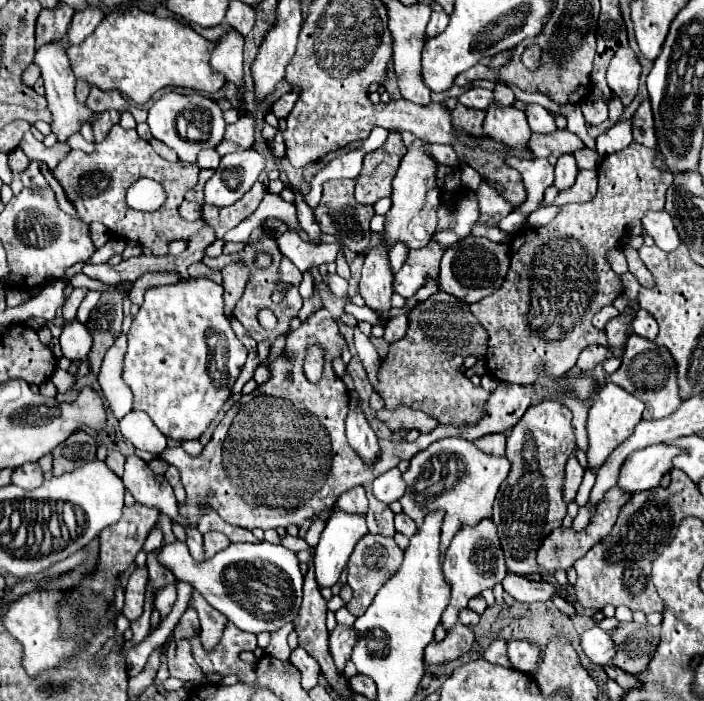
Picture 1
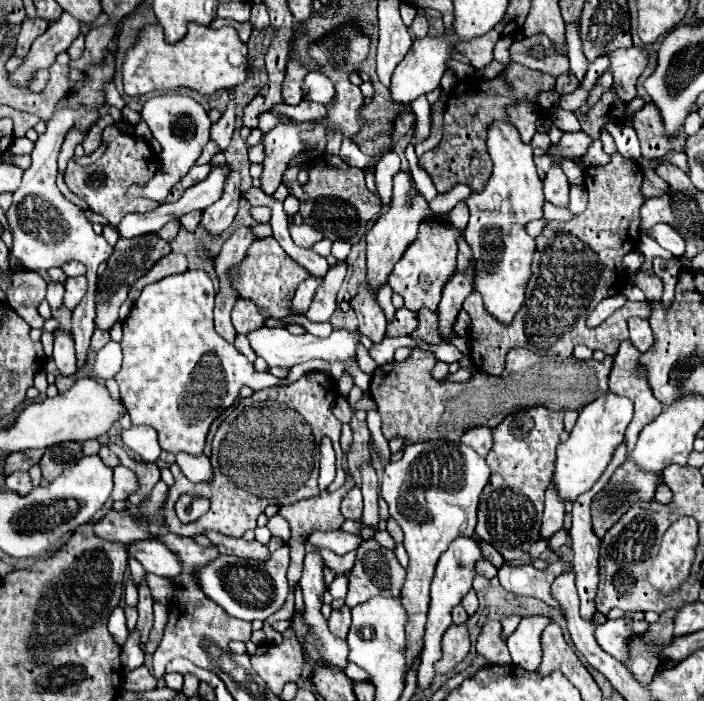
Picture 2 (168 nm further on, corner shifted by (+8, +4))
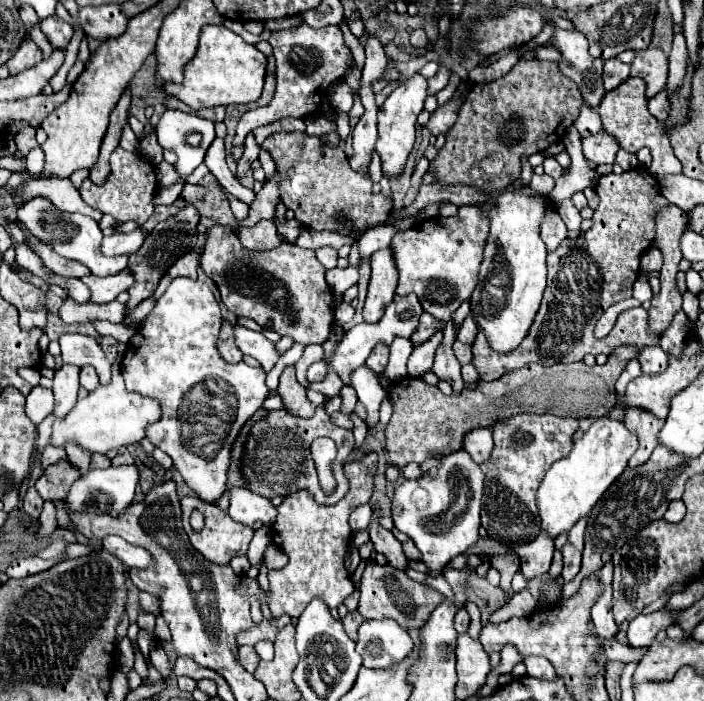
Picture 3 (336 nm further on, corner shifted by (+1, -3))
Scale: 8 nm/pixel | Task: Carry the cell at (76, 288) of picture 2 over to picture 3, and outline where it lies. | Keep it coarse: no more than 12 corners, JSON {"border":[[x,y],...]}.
{"border":[[131,273],[83,277],[91,303],[109,303],[131,287]]}

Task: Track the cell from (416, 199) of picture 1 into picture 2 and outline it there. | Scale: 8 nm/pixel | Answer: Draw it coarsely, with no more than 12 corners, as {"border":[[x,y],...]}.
{"border":[[410,174],[394,176],[392,206],[366,234],[366,282],[378,292],[432,214]]}

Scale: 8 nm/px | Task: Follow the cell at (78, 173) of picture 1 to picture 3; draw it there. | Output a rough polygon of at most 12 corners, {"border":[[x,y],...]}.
{"border":[[117,147],[105,183],[85,179],[83,201],[117,221],[145,223],[155,167]]}

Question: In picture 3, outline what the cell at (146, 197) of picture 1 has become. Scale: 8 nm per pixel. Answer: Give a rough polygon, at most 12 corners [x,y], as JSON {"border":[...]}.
{"border":[[167,109],[155,133],[177,155],[179,180],[155,205],[171,205],[203,163],[215,129],[209,119]]}

